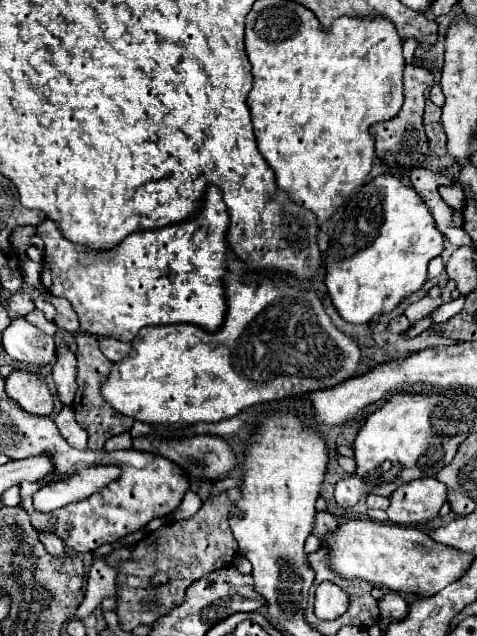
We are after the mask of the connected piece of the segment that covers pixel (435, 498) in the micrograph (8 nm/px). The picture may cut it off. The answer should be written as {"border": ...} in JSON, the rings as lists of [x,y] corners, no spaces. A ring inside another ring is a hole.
{"border":[[[413,480],[409,484],[403,484],[389,496],[391,506],[387,510],[387,516],[391,522],[401,526],[427,522],[439,514],[439,508],[443,506],[445,498],[447,488],[439,480]]]}

